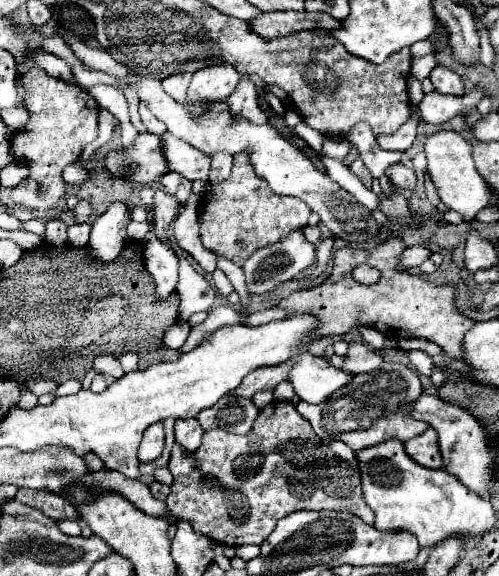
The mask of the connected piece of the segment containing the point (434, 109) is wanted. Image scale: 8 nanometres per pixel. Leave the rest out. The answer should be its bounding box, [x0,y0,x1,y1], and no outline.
[419,91,483,123]

